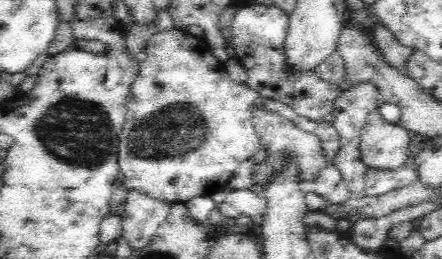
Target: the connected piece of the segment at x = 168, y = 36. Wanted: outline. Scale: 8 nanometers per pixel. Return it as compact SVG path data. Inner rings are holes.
M173 27L153 34L149 41L147 41L144 51L146 52L146 58L140 60L139 74L137 75L135 82L131 85L131 89L129 89L126 103L126 120L123 131L119 137L119 171L123 174L123 183L130 190L134 189L135 191L139 191L159 201L184 203L194 197L211 197L215 191L219 191L221 188L226 187L227 183L229 183L229 178L234 174L236 167L242 161L245 161L245 159L253 158L261 149L259 138L257 137L254 125L251 121L251 106L267 106L267 108L273 110L273 112L277 112L283 115L283 117L289 119L289 121L295 123L299 129L316 135L320 139L320 146L327 158L333 159L339 153L339 132L332 123L317 123L305 119L305 117L297 115L289 106L283 104L281 100L265 98L246 85L233 84L227 71L222 68L223 65L220 61L217 61L217 58L212 54L212 51L207 48L206 41L194 36L191 32L188 32L187 29Z

